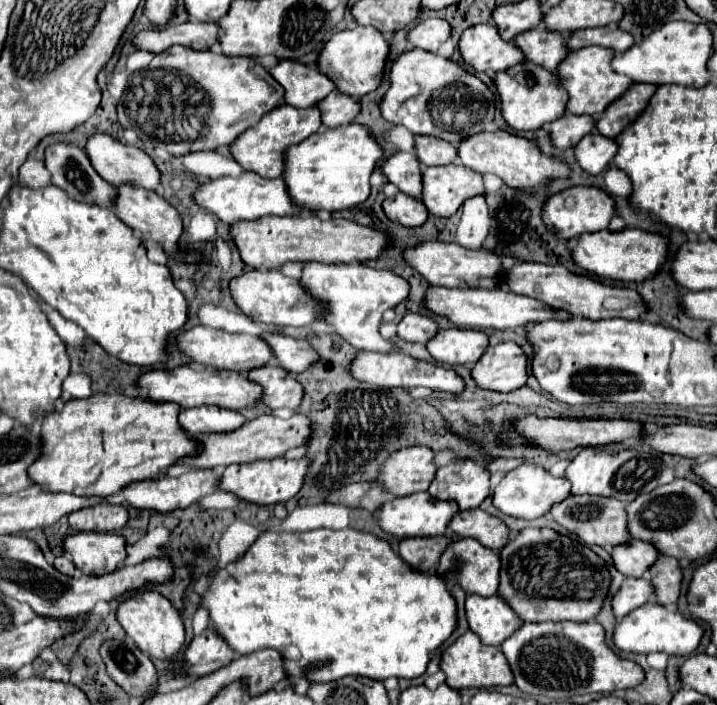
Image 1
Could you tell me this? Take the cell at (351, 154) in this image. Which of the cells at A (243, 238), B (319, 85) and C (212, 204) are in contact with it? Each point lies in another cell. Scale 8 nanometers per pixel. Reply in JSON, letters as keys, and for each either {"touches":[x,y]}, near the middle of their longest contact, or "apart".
{"A":{"touches":[319,213]},"B":"apart","C":{"touches":[291,200]}}

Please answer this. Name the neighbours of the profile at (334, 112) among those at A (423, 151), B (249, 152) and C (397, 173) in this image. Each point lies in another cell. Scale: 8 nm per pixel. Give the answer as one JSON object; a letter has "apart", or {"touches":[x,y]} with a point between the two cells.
{"A":"apart","B":{"touches":[320,116]},"C":"apart"}

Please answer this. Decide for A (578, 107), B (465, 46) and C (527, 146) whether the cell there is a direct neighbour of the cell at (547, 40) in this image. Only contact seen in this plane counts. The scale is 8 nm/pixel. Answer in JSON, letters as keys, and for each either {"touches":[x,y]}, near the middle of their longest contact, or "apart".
{"A":{"touches":[561,61]},"B":{"touches":[518,49]},"C":"apart"}

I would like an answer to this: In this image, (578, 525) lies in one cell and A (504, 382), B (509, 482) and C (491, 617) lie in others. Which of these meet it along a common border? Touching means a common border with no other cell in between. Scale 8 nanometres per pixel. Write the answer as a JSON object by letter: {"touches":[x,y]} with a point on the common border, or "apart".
{"A":"apart","B":{"touches":[558,502]},"C":"apart"}

